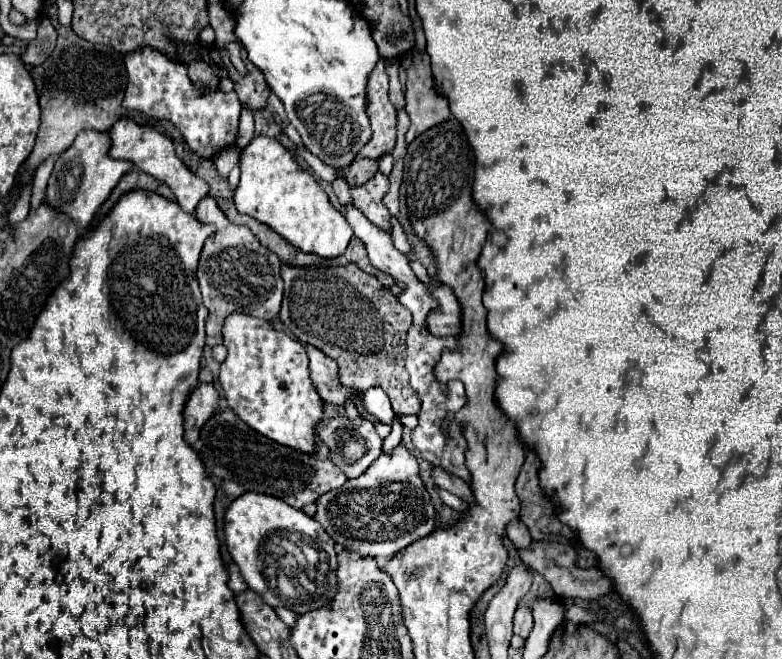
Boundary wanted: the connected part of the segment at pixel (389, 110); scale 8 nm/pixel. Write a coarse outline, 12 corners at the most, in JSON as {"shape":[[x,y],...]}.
{"shape":[[379,60],[369,76],[373,138],[361,158],[391,154],[397,110],[389,102],[389,76]]}

